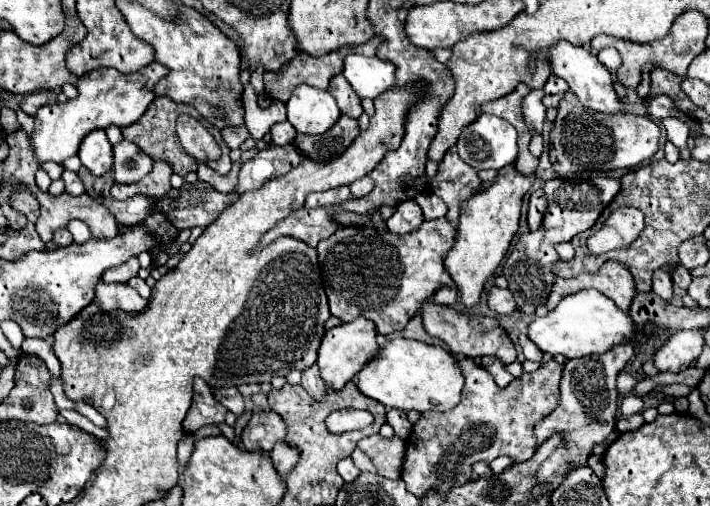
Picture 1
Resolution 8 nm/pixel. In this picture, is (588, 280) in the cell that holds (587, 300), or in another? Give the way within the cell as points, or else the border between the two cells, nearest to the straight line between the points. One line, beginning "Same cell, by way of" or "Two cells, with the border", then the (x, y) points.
Two cells, with the border (549, 312), (553, 311), (558, 306), (558, 303), (568, 297), (568, 295), (573, 295), (586, 289), (595, 289), (612, 299), (621, 312), (628, 314)

